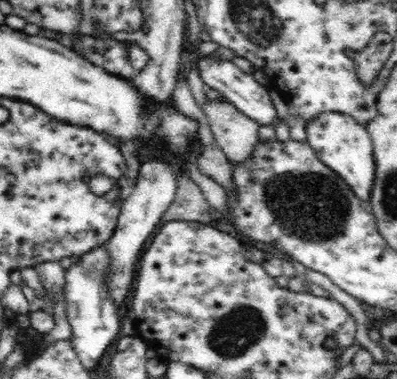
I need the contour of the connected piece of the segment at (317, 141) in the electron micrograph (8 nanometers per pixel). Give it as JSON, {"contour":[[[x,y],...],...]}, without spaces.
{"contour":[[[319,113],[317,117],[303,121],[309,146],[325,166],[337,173],[349,185],[359,200],[370,204],[371,189],[376,177],[374,148],[365,125],[342,113]]]}

